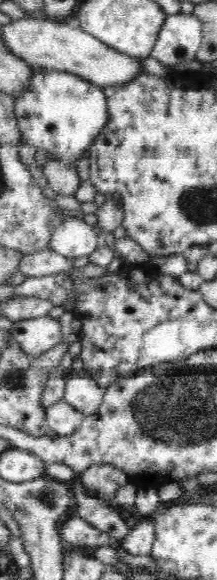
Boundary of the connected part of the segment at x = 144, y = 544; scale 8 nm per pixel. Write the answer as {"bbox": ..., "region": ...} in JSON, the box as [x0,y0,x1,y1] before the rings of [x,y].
{"bbox":[116,516,155,556],"region":[[[146,516],[140,520],[131,521],[129,531],[116,546],[134,556],[148,556],[152,550],[155,534],[154,523]]]}

